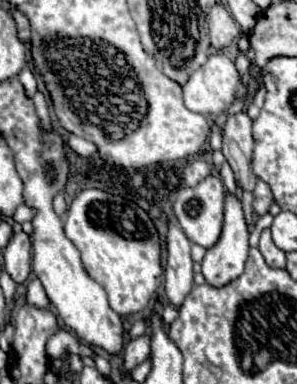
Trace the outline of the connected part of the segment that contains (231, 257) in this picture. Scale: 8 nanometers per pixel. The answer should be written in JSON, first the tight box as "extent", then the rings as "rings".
{"extent":[202,194,248,288],"rings":[[[226,194],[224,202],[224,226],[218,242],[206,250],[206,256],[202,260],[202,274],[208,284],[220,288],[228,284],[230,280],[238,278],[244,272],[244,262],[248,258],[248,228],[246,228],[246,218],[242,210],[242,202],[238,200],[236,194]]]}

